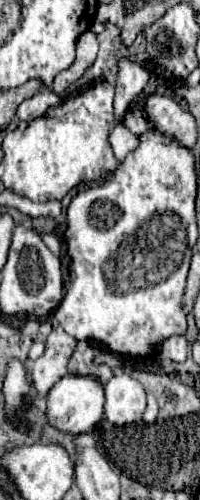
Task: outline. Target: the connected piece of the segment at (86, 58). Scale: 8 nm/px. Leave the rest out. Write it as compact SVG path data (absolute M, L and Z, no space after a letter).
M85 32L77 42L77 58L75 58L73 66L55 78L53 90L63 96L65 90L73 82L77 82L85 74L87 68L93 66L95 58L97 58L97 36L93 32Z

